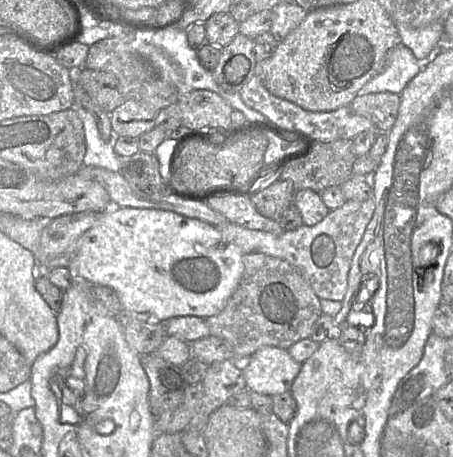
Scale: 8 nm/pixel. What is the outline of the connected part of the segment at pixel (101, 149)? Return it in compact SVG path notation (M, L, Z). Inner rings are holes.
M76 108L78 118L83 124L86 151L83 165L104 168L112 172L119 172L122 158L113 150L116 135L104 140L98 130L94 116L83 108Z

